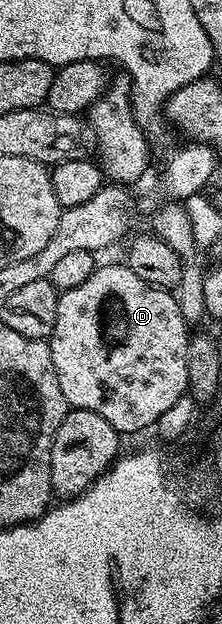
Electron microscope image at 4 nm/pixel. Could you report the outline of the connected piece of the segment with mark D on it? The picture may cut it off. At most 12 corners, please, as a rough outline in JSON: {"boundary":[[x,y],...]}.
{"boundary":[[128,266],[60,291],[71,408],[150,429],[188,395],[189,326]]}

